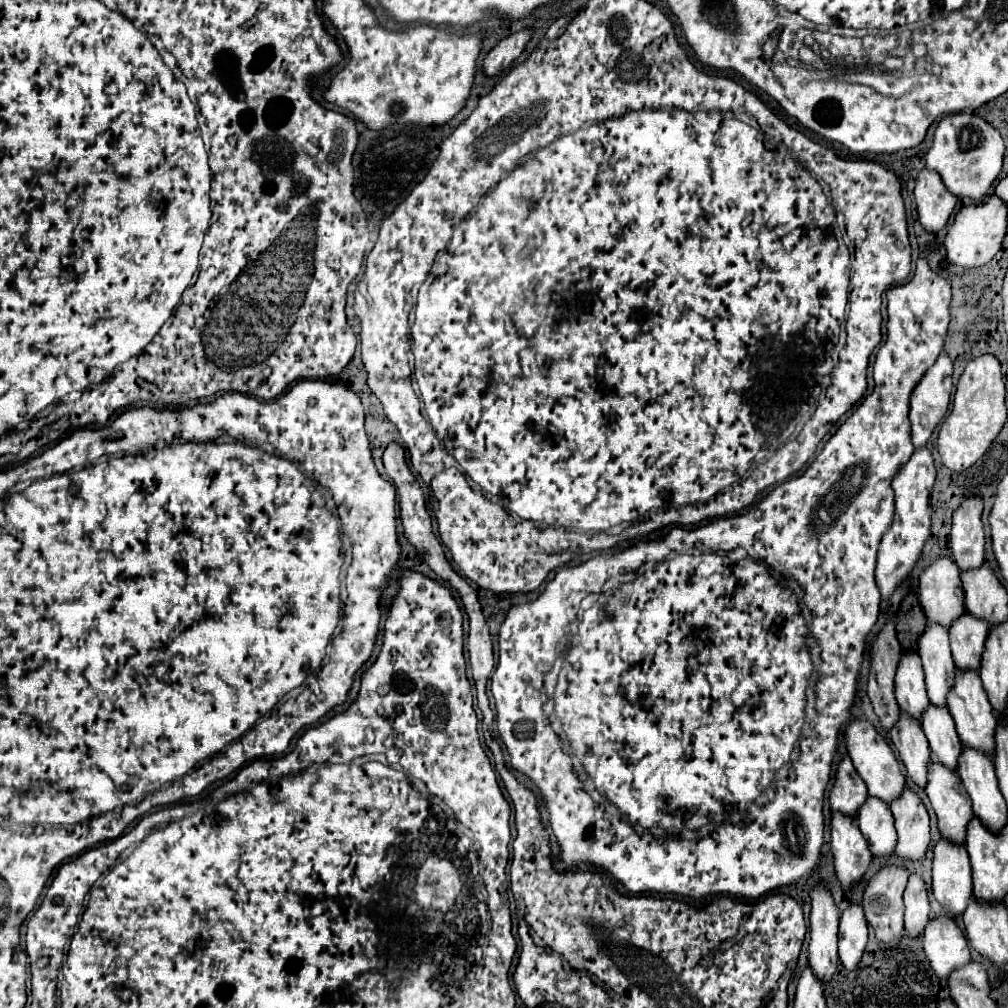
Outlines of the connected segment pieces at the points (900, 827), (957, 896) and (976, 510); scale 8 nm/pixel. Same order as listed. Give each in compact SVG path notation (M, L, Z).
M906 786L900 798L890 802L890 810L894 814L894 826L898 832L898 856L910 860L924 858L930 844L930 824L920 796L910 786Z
M940 838L934 844L932 852L934 852L932 858L934 896L942 904L946 914L950 916L962 914L972 894L972 868L966 846Z
M978 496L966 498L952 516L952 558L960 570L970 570L984 560L984 526L982 526L982 500Z

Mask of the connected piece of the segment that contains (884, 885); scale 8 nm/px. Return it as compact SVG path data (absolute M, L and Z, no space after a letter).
M884 866L880 868L866 884L864 888L864 898L862 898L862 908L866 914L868 924L874 928L876 938L880 944L886 944L888 948L898 948L900 946L900 936L904 928L904 904L902 904L902 892L906 888L908 880L908 870L904 866Z

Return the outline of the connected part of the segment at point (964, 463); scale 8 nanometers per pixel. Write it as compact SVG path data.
M986 354L968 362L964 374L958 380L958 388L952 400L952 408L942 422L938 434L938 452L942 464L954 472L970 468L994 442L1006 422L1006 386L1000 372L1000 362Z

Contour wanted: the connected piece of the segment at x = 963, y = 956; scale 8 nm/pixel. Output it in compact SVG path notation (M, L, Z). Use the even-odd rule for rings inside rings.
M950 916L930 920L924 930L922 944L934 972L940 978L948 978L954 968L960 968L970 960L968 942L956 920Z

